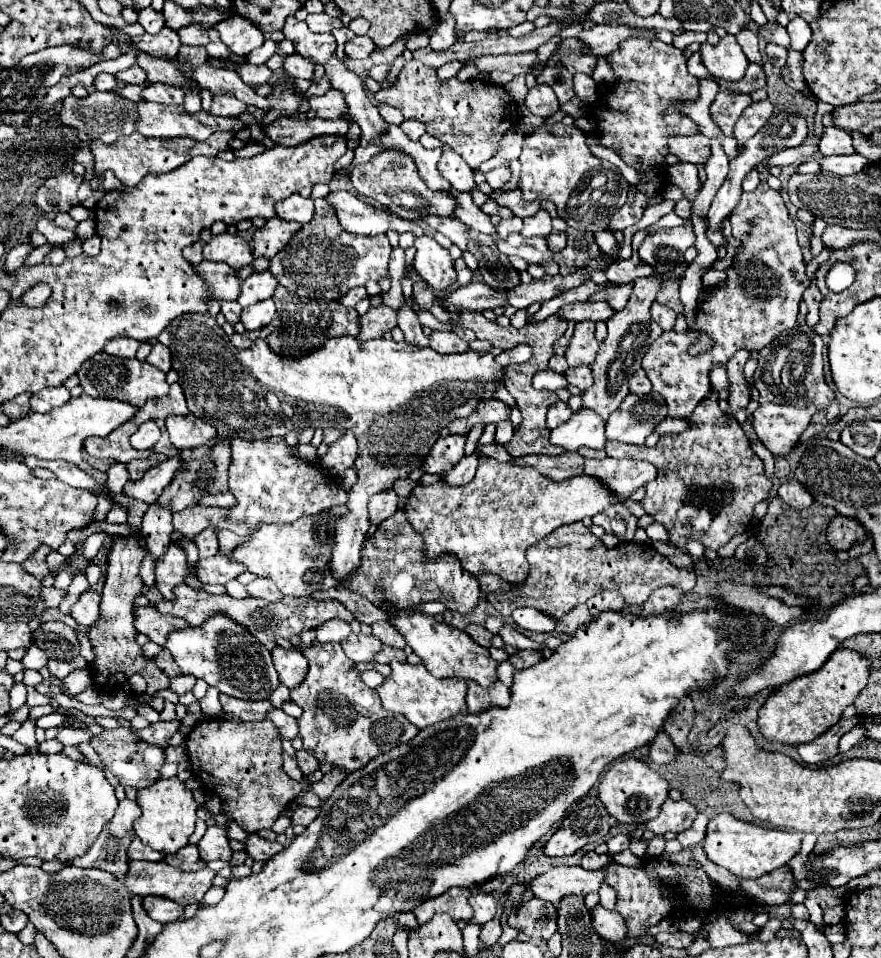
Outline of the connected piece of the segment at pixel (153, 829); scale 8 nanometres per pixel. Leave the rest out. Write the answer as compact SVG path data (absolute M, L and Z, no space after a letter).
M179 778L157 780L151 786L137 792L137 804L141 806L141 816L133 822L135 834L143 844L161 852L177 852L189 844L189 836L195 832L195 810L197 802L193 800L191 790Z

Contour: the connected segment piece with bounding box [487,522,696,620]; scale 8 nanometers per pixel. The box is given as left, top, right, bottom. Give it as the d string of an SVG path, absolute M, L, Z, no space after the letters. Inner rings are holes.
M581 522L565 524L553 530L547 538L539 540L535 546L531 546L531 550L527 550L527 560L531 570L523 584L515 584L507 594L487 596L505 618L515 608L529 606L559 620L563 614L595 596L599 590L617 590L631 606L643 604L647 596L659 586L673 584L681 586L683 590L691 590L696 585L695 570L691 566L677 568L651 544L625 542L615 548L607 548L601 538L595 538Z

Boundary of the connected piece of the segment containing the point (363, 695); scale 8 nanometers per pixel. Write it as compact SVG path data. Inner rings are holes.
M325 642L309 646L303 650L303 656L309 662L309 672L301 686L291 690L291 700L303 708L303 716L299 718L303 750L319 762L351 774L395 744L409 742L419 732L403 714L391 714L381 706L377 692L353 670L353 662L343 654L341 644Z

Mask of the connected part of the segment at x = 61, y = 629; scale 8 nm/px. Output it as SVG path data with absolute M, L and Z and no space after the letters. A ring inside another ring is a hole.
M47 622L41 632L35 632L35 642L49 660L73 662L79 656L79 638L63 622Z

